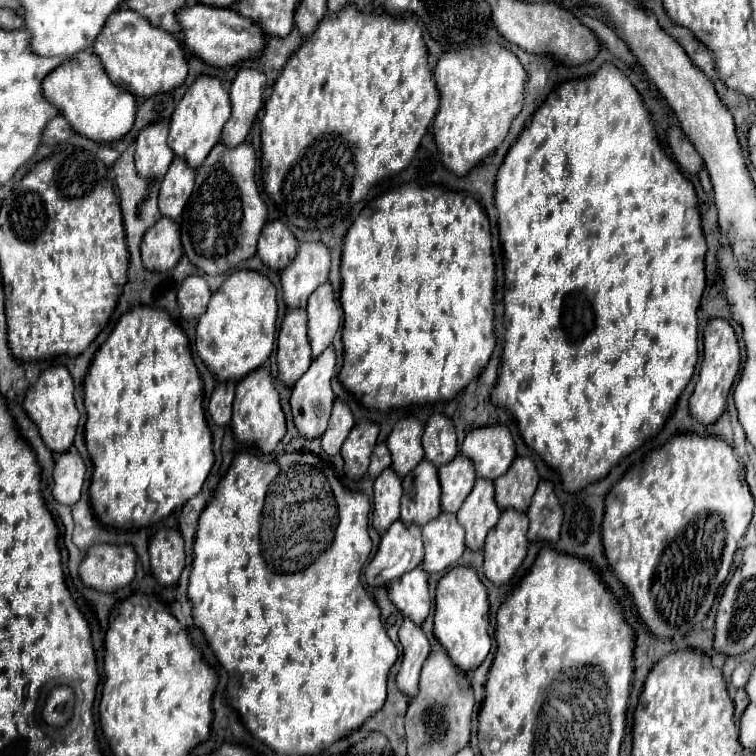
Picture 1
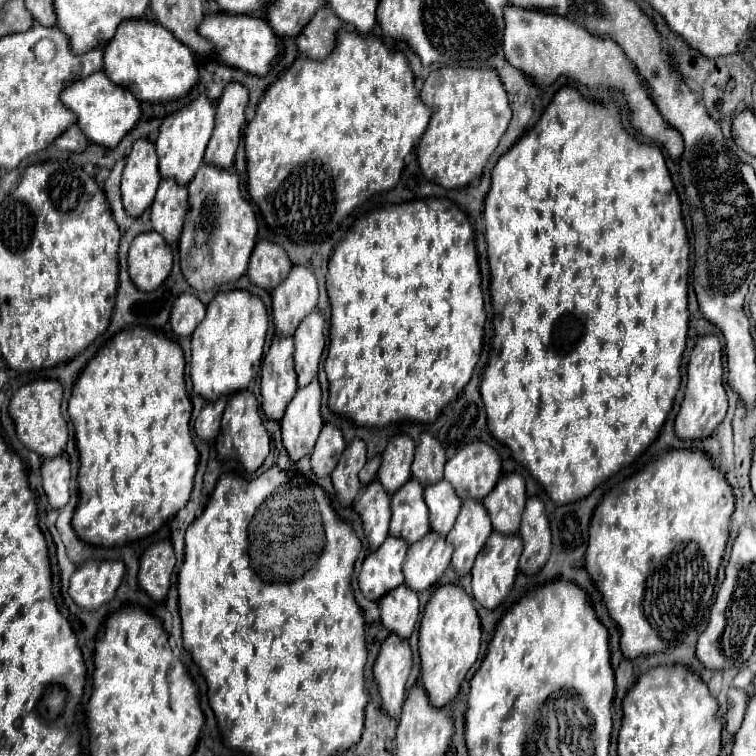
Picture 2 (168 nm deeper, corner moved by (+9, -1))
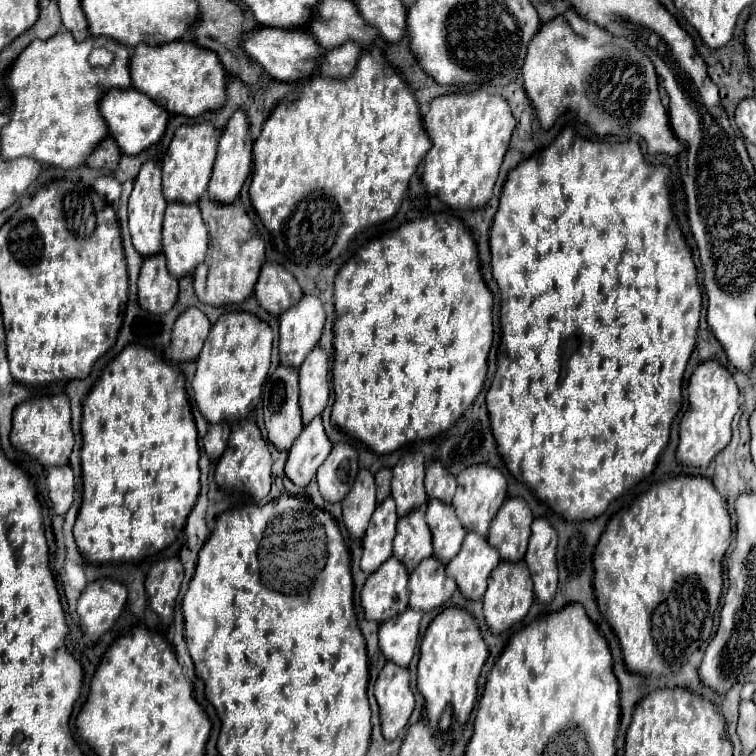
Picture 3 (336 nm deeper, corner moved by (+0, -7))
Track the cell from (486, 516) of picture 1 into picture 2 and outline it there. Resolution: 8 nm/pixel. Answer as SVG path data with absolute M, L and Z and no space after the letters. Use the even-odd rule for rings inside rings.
M472 498L462 504L462 510L454 522L454 528L448 532L446 540L454 544L452 568L458 574L468 574L474 564L476 554L486 544L486 538L492 532L490 518L482 502L474 502Z

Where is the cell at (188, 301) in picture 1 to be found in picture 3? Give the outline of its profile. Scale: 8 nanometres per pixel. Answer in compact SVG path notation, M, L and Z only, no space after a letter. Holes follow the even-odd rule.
M187 308L175 322L171 332L171 360L189 362L197 360L203 342L209 334L211 322L199 308Z

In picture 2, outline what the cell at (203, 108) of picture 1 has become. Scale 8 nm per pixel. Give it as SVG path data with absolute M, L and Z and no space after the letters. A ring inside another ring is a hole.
M200 94L188 106L164 118L158 140L156 140L156 152L160 156L162 178L178 178L178 182L182 184L188 184L190 178L194 178L194 170L198 170L198 166L202 164L206 144L214 130L214 114L216 114L214 102L208 100L204 94Z

